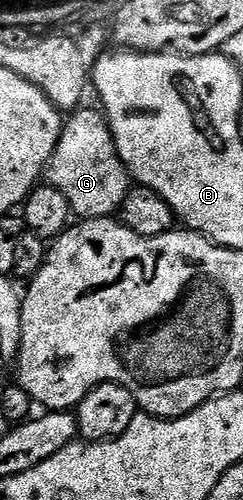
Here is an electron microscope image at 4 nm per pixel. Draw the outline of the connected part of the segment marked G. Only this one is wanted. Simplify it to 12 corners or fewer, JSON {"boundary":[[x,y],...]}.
{"boundary":[[64,121],[48,183],[81,220],[120,213],[131,177],[109,122]]}

